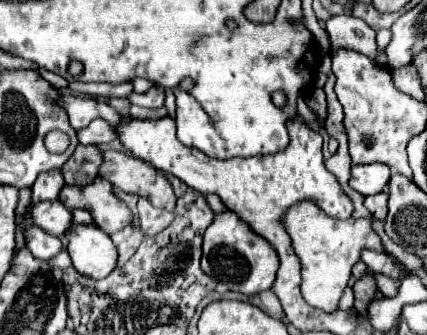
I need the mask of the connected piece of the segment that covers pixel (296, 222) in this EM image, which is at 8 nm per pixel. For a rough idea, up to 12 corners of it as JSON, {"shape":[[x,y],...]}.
{"shape":[[316,201],[286,209],[306,303],[336,311],[362,249],[384,251],[368,219]]}

